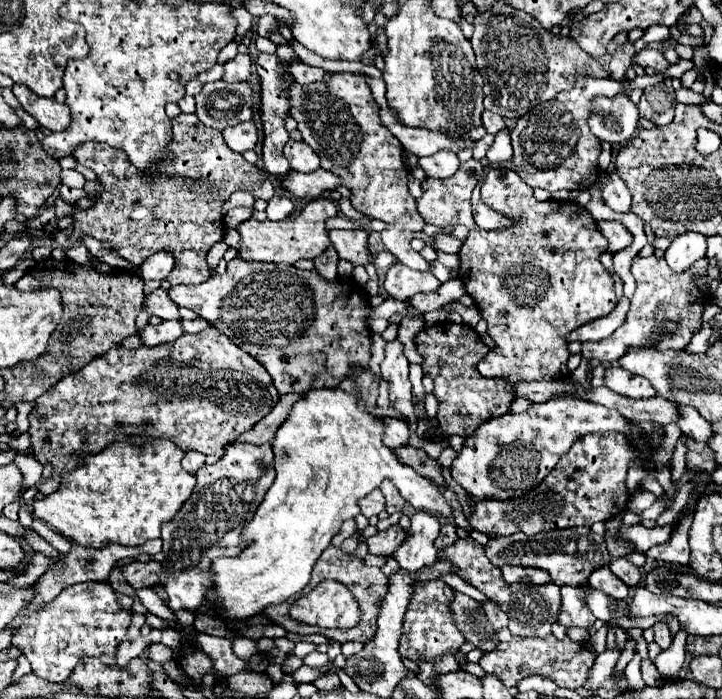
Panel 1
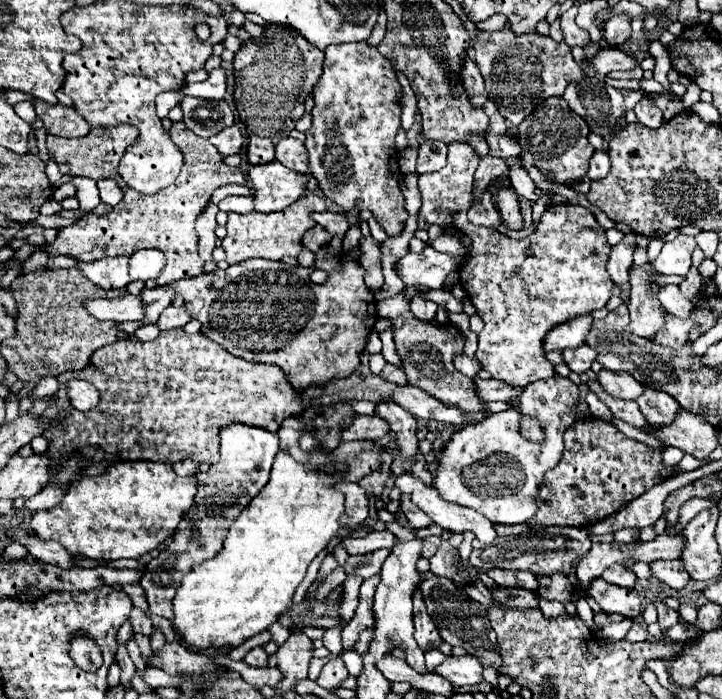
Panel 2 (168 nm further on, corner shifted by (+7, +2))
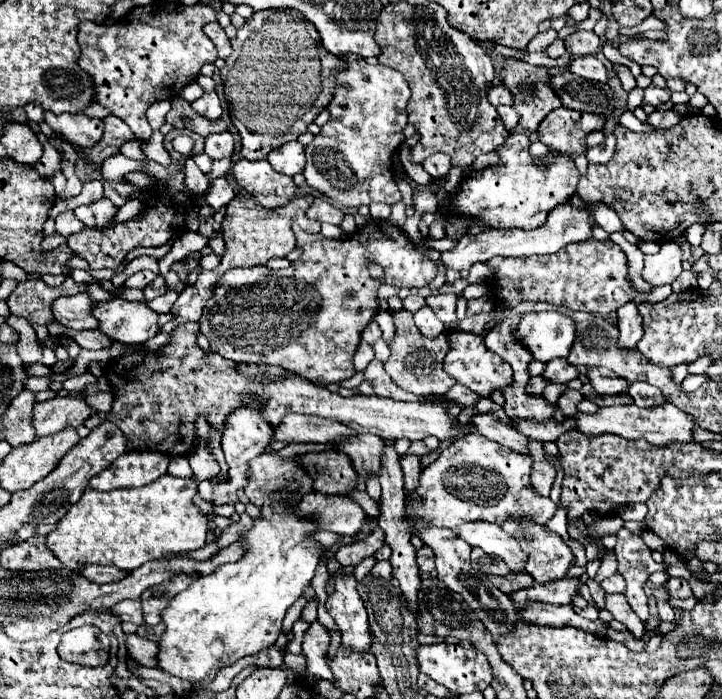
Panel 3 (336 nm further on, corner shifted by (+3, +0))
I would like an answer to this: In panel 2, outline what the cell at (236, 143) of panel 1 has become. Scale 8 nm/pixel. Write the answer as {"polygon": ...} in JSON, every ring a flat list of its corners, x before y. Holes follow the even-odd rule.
{"polygon":[[230,125,222,129,222,133,216,133,210,137,210,143,222,153,222,155,236,155,242,151,244,145,244,135,238,125]]}

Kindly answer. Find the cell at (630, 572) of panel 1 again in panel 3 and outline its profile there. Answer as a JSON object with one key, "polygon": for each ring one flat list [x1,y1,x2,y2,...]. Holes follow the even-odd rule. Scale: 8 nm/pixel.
{"polygon":[[620,573,604,579,600,585,602,585,606,595,610,595,610,593,624,593,626,591,626,581,624,581,624,577]]}

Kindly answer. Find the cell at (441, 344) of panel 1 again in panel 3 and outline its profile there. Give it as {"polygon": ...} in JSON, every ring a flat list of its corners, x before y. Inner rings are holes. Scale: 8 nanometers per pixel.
{"polygon":[[398,311,394,313,394,323,396,323,396,335,390,343,390,359,384,361,384,371,388,371,388,375,392,377,392,381,402,387,404,391,410,391,418,397,424,397,428,393,436,393,440,395,442,391,448,391,454,385,454,379,450,379,444,369,442,369,442,361,444,355,448,353,448,335,440,335,436,341,434,339,426,339,418,327,414,325,412,313,408,311]]}

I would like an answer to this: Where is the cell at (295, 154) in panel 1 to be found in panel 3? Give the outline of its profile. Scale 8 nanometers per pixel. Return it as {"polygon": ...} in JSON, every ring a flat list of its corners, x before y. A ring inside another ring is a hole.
{"polygon":[[290,141,290,143,270,151,268,163,272,165,274,171,288,175,288,177,294,177,294,175,302,173,302,167,306,165,304,147,298,141]]}

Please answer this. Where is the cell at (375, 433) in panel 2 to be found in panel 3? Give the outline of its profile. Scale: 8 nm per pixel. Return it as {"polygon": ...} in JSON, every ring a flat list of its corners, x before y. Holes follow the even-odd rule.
{"polygon":[[286,415,282,423,274,429,270,449,280,451,282,447,290,443,332,443,340,441,340,437,356,435,352,429,346,425,332,421,332,419,322,419,322,417,308,417,308,415]]}

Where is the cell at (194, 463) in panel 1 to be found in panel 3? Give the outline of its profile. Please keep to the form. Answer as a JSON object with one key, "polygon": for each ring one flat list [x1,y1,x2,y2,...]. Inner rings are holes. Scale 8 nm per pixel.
{"polygon":[[178,455,178,457,170,457,170,467,168,473,174,477,190,477,192,475,192,467,188,465,188,459]]}

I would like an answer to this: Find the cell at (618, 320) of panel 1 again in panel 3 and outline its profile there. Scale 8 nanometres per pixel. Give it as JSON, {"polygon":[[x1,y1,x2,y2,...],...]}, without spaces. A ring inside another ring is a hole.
{"polygon":[[558,311,528,313,520,319,514,337,536,361,546,363,556,357,568,357,576,337,576,325]]}

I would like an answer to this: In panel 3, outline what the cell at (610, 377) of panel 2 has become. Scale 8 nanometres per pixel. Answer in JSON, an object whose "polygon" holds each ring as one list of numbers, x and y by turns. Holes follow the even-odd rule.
{"polygon":[[590,367,588,379,598,395,620,395,628,391,628,381,614,375,614,371,606,371,602,367]]}

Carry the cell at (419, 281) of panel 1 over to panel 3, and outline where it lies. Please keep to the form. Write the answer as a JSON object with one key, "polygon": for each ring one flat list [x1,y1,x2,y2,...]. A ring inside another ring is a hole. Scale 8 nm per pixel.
{"polygon":[[564,203,558,205,554,211,550,211,546,223,538,229,484,229,478,235,468,235,464,233,458,241,458,245,446,253,442,253,442,265,438,267,440,271,444,271,446,267,452,269,470,269,476,261,490,261,494,257,528,257,528,255,552,255,558,249,562,249,568,243,580,243,580,241,588,241,592,239,592,227,596,225,596,219,592,215,592,211,576,207,572,203]]}

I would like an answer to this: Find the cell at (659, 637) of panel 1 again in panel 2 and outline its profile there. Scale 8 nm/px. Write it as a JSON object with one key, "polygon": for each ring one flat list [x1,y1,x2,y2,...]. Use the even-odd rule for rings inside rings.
{"polygon":[[660,601,656,603,656,609,658,609,658,625,660,625,662,631,666,631,666,629,670,629,672,625,678,623,678,619,680,619,678,611,672,611,672,609,664,607]]}

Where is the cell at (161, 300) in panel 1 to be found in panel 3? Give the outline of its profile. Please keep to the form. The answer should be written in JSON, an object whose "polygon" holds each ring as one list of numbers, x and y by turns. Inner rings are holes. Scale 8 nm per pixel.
{"polygon":[[86,293,72,297,58,297,52,305,54,319,68,329,94,329,94,319,90,319,90,303,94,303]]}

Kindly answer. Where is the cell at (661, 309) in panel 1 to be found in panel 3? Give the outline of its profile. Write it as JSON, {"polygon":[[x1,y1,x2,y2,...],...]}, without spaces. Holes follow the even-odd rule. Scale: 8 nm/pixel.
{"polygon":[[550,359,550,363,546,363,546,369,542,371,542,377,548,383,568,383,578,377,578,371,576,367,570,367,566,359]]}

